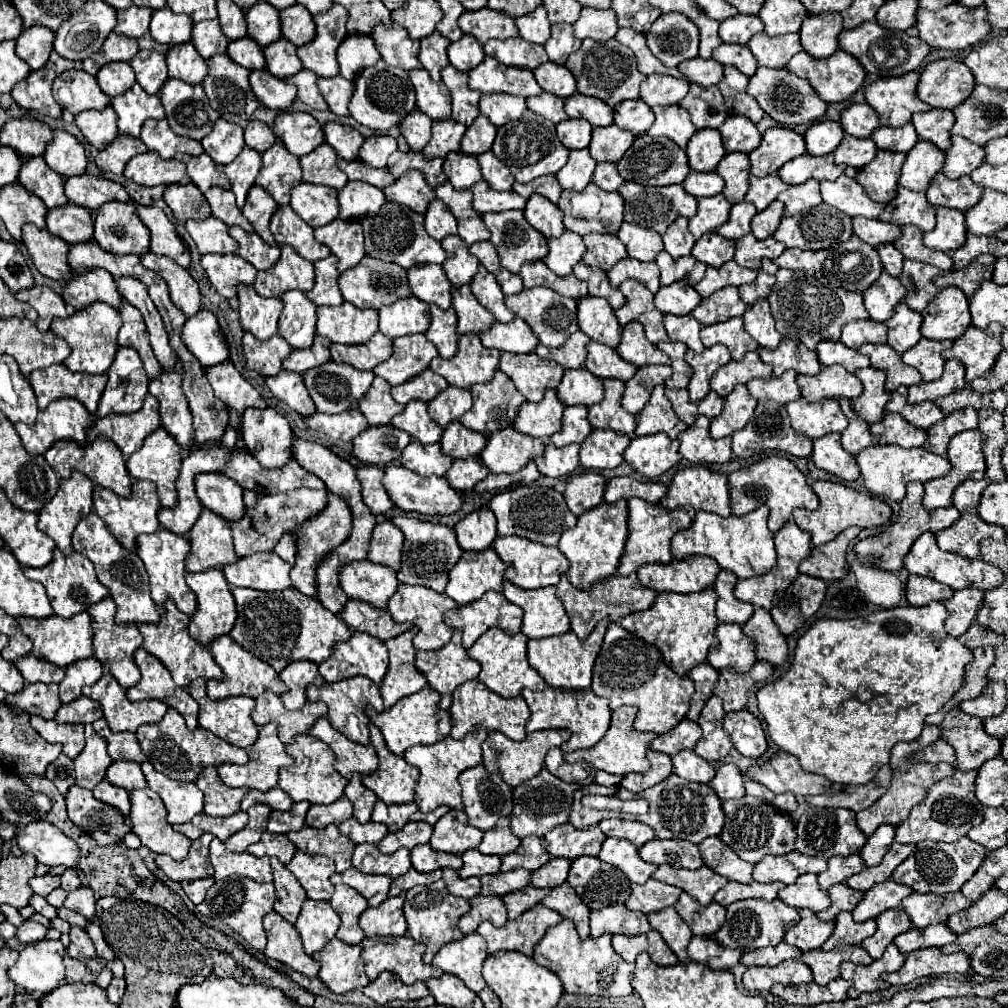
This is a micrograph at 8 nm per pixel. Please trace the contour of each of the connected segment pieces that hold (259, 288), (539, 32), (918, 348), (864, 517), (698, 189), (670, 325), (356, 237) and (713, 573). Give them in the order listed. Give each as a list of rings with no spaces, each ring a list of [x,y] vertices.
[[[282,247],[282,255],[270,271],[258,271],[254,289],[262,297],[282,297],[286,291],[298,289],[308,293],[314,287],[314,265],[300,257],[292,247]]]
[[[538,7],[536,11],[532,11],[526,17],[518,17],[516,25],[518,25],[520,37],[526,39],[528,43],[544,45],[550,39],[550,23],[548,23],[546,11],[542,7]]]
[[[922,337],[910,351],[902,353],[902,361],[916,367],[924,381],[936,381],[944,369],[942,351],[948,347],[952,347],[952,341],[930,341]]]
[[[816,481],[816,483],[812,485],[812,489],[814,489],[814,493],[816,493],[818,499],[820,499],[818,511],[800,511],[800,509],[798,509],[792,517],[794,517],[794,521],[796,521],[806,533],[810,533],[814,547],[832,541],[838,533],[842,533],[842,531],[844,531],[846,527],[850,527],[850,525],[856,525],[856,527],[860,527],[860,529],[872,529],[872,527],[888,525],[890,519],[892,519],[892,509],[890,509],[884,501],[880,501],[880,499],[876,499],[876,497],[872,497],[872,495],[858,493],[858,491],[854,491],[854,489],[850,489],[850,487],[842,485],[842,483]]]
[[[692,171],[692,173],[684,179],[682,187],[684,187],[690,195],[694,195],[696,199],[700,199],[700,197],[712,197],[712,195],[722,193],[722,189],[724,189],[724,179],[722,179],[720,175],[716,175],[716,173],[694,173],[694,171]]]
[[[666,315],[664,317],[664,327],[668,331],[668,337],[672,341],[682,341],[686,343],[694,353],[702,353],[704,345],[700,341],[700,329],[702,325],[694,317],[674,317]]]
[[[334,219],[330,225],[314,229],[314,237],[318,243],[330,247],[330,251],[338,257],[340,273],[344,273],[350,267],[356,267],[366,255],[362,225],[358,221],[346,223],[342,219]]]
[[[692,555],[690,559],[672,561],[668,565],[646,565],[638,569],[638,579],[642,587],[656,593],[696,593],[710,589],[720,573],[714,559]]]

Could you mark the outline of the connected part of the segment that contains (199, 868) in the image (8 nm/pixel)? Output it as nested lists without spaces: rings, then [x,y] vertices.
[[[204,833],[200,839],[196,839],[186,855],[184,861],[174,861],[170,855],[156,855],[156,865],[172,879],[172,881],[192,881],[202,877],[212,877],[214,869],[208,861],[208,847],[214,835]]]

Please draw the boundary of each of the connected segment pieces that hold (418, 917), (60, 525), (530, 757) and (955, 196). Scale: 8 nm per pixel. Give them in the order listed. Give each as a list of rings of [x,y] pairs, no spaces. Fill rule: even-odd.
[[[442,881],[430,883],[430,885],[416,885],[410,891],[406,891],[406,903],[404,903],[404,917],[408,923],[408,935],[426,945],[424,961],[432,963],[432,957],[452,941],[462,939],[464,935],[458,931],[458,919],[470,911],[470,903],[462,897],[450,895],[446,891],[446,885]]]
[[[74,473],[72,479],[62,479],[54,499],[38,513],[38,529],[54,539],[56,547],[68,557],[74,553],[70,537],[82,517],[92,513],[94,483]]]
[[[492,731],[482,745],[482,755],[484,755],[482,765],[486,767],[488,773],[500,773],[500,777],[514,789],[520,783],[538,775],[538,771],[544,767],[546,753],[552,747],[560,747],[568,739],[570,739],[570,731],[536,731],[536,733],[528,733],[524,741],[516,743],[506,735],[502,735],[500,731]]]
[[[944,173],[932,179],[930,187],[926,189],[926,197],[934,207],[950,207],[958,211],[968,211],[980,201],[982,189],[972,183],[970,177],[950,181]]]

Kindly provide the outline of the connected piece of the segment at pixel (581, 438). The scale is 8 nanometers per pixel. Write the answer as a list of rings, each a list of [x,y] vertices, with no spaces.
[[[566,407],[562,421],[564,421],[562,433],[554,433],[550,437],[550,441],[556,447],[566,447],[570,443],[584,443],[592,433],[586,407]]]

